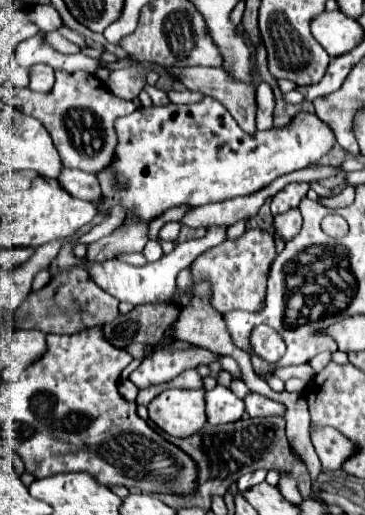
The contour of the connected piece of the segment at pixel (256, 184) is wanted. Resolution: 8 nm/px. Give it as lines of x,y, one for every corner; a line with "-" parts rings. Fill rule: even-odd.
205,97
203,101
191,105
165,105
151,109
141,107
135,113
117,119
115,129
119,137
115,163
97,175
105,195
105,201
99,205
99,211
107,215
111,205
121,201
125,213
135,209
141,221
151,221
169,207
181,203
197,207
205,203
225,201
237,195
257,193
277,177
319,161
337,143
337,137
329,123
325,123
317,113
309,111
299,111
283,127
271,127
267,131
255,131
255,135
245,135
243,129
231,117
231,113
211,97

